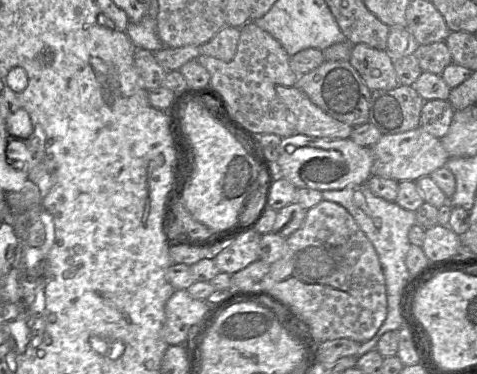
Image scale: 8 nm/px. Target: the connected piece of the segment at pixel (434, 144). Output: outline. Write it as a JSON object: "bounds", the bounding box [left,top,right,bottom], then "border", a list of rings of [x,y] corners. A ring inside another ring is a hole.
{"bounds":[370,127,450,182],"border":[[[421,127],[403,133],[383,135],[370,147],[373,157],[372,175],[398,182],[417,181],[423,176],[430,176],[435,170],[446,166],[450,159],[440,139]]]}

